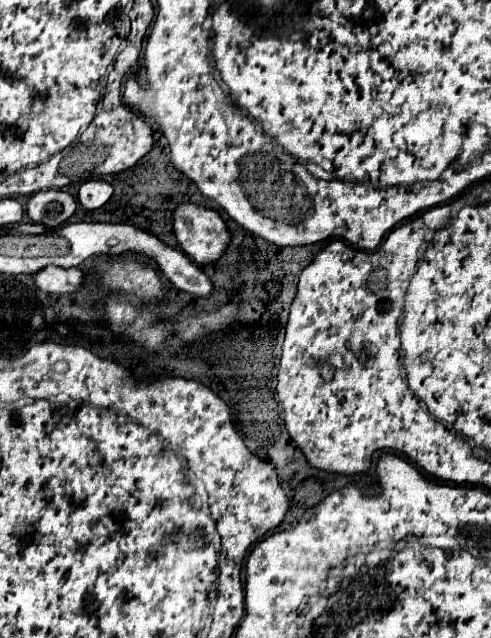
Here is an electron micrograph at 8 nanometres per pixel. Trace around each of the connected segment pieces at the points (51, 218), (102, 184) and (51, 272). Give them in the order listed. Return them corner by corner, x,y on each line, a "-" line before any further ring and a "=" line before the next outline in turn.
43,190
33,194
27,202
29,218
47,228
63,226
73,216
75,210
77,210
75,198
63,190
=
87,180
79,188
79,202
85,210
101,208
113,194
113,186
105,180
=
45,266
37,270
33,276
35,286
51,294
69,294
81,288
85,274
81,268
59,268
59,266

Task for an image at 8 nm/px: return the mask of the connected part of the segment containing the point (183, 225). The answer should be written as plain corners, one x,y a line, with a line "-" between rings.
179,204
173,210
173,234
197,264
215,262
229,244
229,232
223,218
197,204

